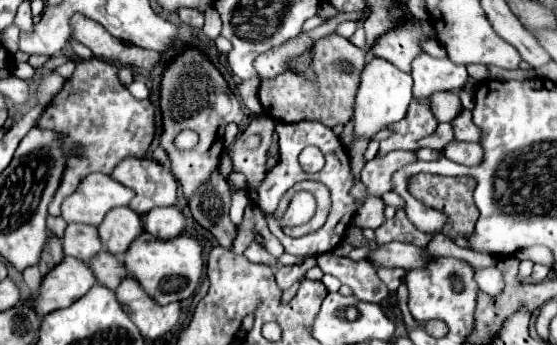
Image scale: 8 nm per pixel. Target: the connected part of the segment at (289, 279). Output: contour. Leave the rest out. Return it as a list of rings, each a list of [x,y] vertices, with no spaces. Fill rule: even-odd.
[[[310,257],[306,259],[302,265],[282,267],[282,269],[276,273],[276,283],[280,285],[280,289],[288,289],[288,287],[292,287],[296,281],[302,281],[302,279],[304,279],[304,273],[316,265],[316,258]]]

